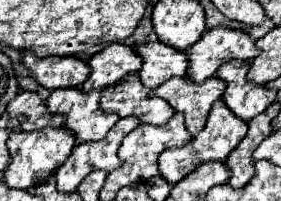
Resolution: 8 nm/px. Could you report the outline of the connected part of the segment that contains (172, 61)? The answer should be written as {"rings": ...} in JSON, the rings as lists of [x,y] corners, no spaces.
{"rings":[[[161,41],[139,45],[137,55],[143,59],[139,77],[149,89],[157,89],[171,77],[183,77],[187,71],[187,55]]]}

